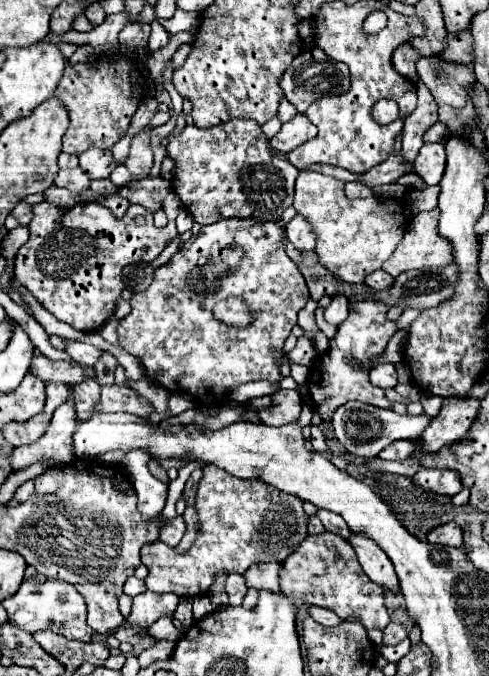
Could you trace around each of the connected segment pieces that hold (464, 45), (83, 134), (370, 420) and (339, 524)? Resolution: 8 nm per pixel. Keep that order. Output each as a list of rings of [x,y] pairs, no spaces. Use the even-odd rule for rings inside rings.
[[[461,30],[457,34],[449,34],[449,46],[441,52],[441,56],[445,60],[453,60],[453,62],[465,62],[471,64],[473,56],[471,56],[471,34],[469,30]]]
[[[125,54],[103,56],[93,62],[83,62],[65,68],[65,74],[55,90],[55,96],[65,104],[69,112],[69,128],[63,136],[63,152],[81,154],[89,148],[111,150],[115,142],[119,142],[127,130],[129,120],[135,114],[139,100],[143,98],[143,74]],[[131,82],[131,88],[127,84]]]
[[[347,402],[347,404],[339,406],[331,418],[335,438],[343,444],[343,448],[347,452],[351,452],[355,456],[363,456],[363,458],[375,458],[385,446],[389,446],[395,440],[421,436],[423,430],[429,426],[429,422],[431,422],[431,416],[427,416],[427,414],[419,414],[419,416],[411,416],[407,412],[397,414],[393,410],[377,408],[377,406],[363,404],[363,402]]]
[[[317,510],[317,518],[323,522],[323,526],[325,526],[325,530],[329,530],[329,532],[335,532],[335,534],[341,534],[343,538],[349,538],[349,528],[347,528],[347,524],[345,524],[345,520],[339,516],[339,514],[335,514],[335,512],[329,512],[329,510]]]

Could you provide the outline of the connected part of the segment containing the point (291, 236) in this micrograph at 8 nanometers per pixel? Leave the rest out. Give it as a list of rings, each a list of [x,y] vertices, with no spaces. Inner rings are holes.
[[[299,214],[285,226],[287,232],[287,240],[301,252],[305,250],[315,250],[315,238],[313,232],[309,230],[309,222],[305,222],[305,218],[301,218]]]

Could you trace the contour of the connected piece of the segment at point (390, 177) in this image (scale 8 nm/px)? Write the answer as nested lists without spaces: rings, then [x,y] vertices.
[[[395,142],[395,148],[391,154],[387,154],[387,158],[373,166],[373,170],[369,170],[367,174],[363,174],[361,182],[365,182],[367,186],[375,186],[375,184],[391,184],[397,182],[397,178],[407,176],[407,174],[417,174],[413,164],[407,164],[401,152],[401,142]]]

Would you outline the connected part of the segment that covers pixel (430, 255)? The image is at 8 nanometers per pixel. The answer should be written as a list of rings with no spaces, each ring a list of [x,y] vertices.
[[[437,208],[429,210],[429,212],[419,212],[417,216],[413,216],[409,228],[405,230],[403,240],[397,244],[395,252],[383,262],[383,270],[391,276],[399,276],[401,272],[407,270],[423,270],[423,268],[437,268],[437,266],[447,266],[453,262],[453,254],[451,254],[451,246],[449,242],[445,242],[445,238],[441,238],[437,234]]]

